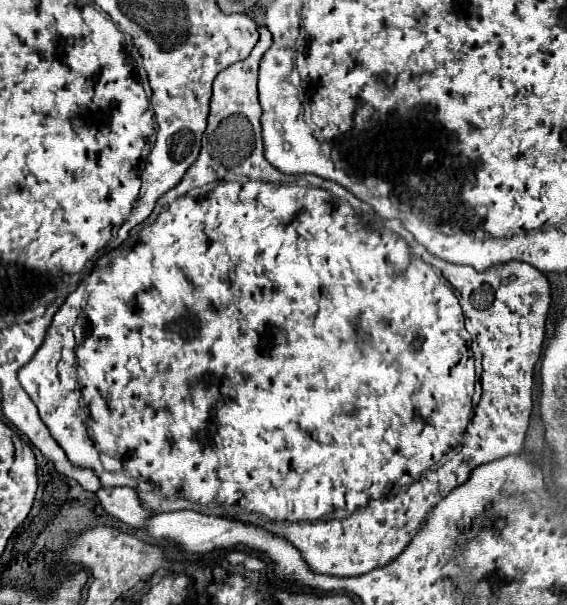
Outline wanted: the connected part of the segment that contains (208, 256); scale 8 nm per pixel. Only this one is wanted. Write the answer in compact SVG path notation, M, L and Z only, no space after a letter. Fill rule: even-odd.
M260 26L260 28L258 28L258 32L260 32L260 40L258 40L258 44L254 46L254 50L250 52L250 56L248 56L246 60L242 60L242 62L232 64L230 68L226 68L224 72L220 72L220 74L218 74L218 78L214 80L214 94L212 94L212 102L210 102L208 128L206 128L206 132L204 132L204 136L202 136L202 150L200 150L200 156L198 156L198 160L194 162L192 170L188 170L188 174L182 178L180 183L174 186L171 190L168 190L168 194L166 193L161 199L159 199L156 205L160 205L160 214L154 218L154 222L144 222L142 226L132 228L132 230L130 230L128 240L124 240L118 248L114 248L114 250L110 250L108 254L104 254L104 256L98 260L98 264L94 266L92 271L82 281L83 284L80 284L80 288L78 288L76 292L72 292L72 294L66 298L66 302L64 302L64 304L60 306L60 310L54 314L54 320L52 320L52 324L50 324L50 328L48 328L48 332L46 332L46 340L44 340L44 344L42 344L42 346L40 346L40 350L34 354L34 358L32 358L26 366L22 366L22 368L20 368L20 372L18 372L18 380L20 380L22 388L24 388L24 392L30 396L30 400L36 404L36 408L38 408L38 414L40 414L42 422L46 424L46 428L50 430L50 434L52 434L54 440L60 444L60 448L66 452L68 460L70 460L74 466L88 466L88 468L94 468L94 472L96 472L96 474L100 474L100 478L104 478L104 470L108 472L126 470L130 478L134 478L136 482L140 482L140 486L133 489L136 490L137 494L140 494L140 500L144 502L144 506L148 506L148 508L152 508L152 510L160 510L160 512L177 511L170 510L168 500L170 500L170 498L186 498L186 500L190 500L190 502L192 502L192 506L196 506L196 512L204 512L204 514L218 514L218 516L224 516L224 514L230 514L230 512L236 512L236 514L242 514L242 512L252 512L252 514L270 516L272 520L278 520L278 522L272 522L270 518L264 518L264 522L262 522L262 520L260 520L260 516L258 516L258 520L250 520L250 518L252 518L252 514L250 514L248 518L238 518L238 520L244 520L244 522L250 522L250 524L264 526L266 530L270 530L270 532L274 532L274 534L280 534L280 536L284 536L286 540L290 540L290 542L292 542L292 544L294 544L294 546L302 552L302 556L304 556L304 560L308 562L308 566L310 566L312 570L320 572L320 574L330 574L330 576L360 576L360 574L370 572L372 568L380 568L380 566L384 566L384 564L394 562L394 560L398 558L398 554L402 554L402 550L404 550L404 548L412 542L412 538L418 534L418 530L422 528L422 524L424 524L424 522L426 522L426 518L430 516L432 508L436 508L436 504L438 504L442 498L446 498L446 496L448 496L454 488L458 488L460 484L464 484L464 482L468 480L470 472L472 472L476 466L480 466L480 464L484 464L484 462L500 460L502 456L508 456L508 454L520 454L520 452L522 452L522 442L524 442L526 428L528 428L530 410L532 410L532 382L534 382L534 366L536 366L536 362L538 362L538 358L540 358L540 352L542 352L542 348L540 348L540 346L542 346L542 342L544 342L544 322L546 322L546 314L548 314L548 308L550 308L550 284L548 284L546 276L544 276L540 270L536 270L536 268L534 268L534 266L530 266L530 264L524 264L524 262L510 262L510 264L504 264L504 266L494 266L494 268L490 268L490 270L486 270L486 272L476 272L472 266L452 264L452 262L446 262L446 260L442 260L442 258L436 258L434 254L430 254L430 252L428 252L424 246L420 246L420 244L412 244L412 250L410 250L410 248L408 248L408 244L406 244L406 242L404 242L398 234L384 230L384 228L382 228L380 224L376 224L376 222L366 222L366 220L364 220L364 218L372 218L372 216L362 214L360 210L354 210L348 202L336 202L336 198L338 198L342 192L346 192L346 190L344 190L340 184L332 182L332 180L324 180L324 178L320 178L320 176L310 176L310 174L306 174L306 176L304 176L304 180L306 180L310 186L304 186L304 184L294 184L294 186L288 186L288 184L276 184L276 182L288 182L288 180L290 180L290 182L294 182L294 180L298 180L300 176L290 176L290 174L282 174L282 172L280 172L280 174L276 174L276 168L264 160L264 152L262 152L264 148L262 148L262 136L260 136L260 112L262 112L262 110L260 110L260 104L258 104L258 90L256 90L256 82L258 82L258 64L260 64L260 58L264 56L264 52L272 46L272 34L270 34L270 30L268 30L268 28L264 28L264 26ZM230 174L242 174L242 176L246 176L246 178L250 178L250 180L248 180L248 182L244 182L244 184L240 184L240 182L234 181ZM324 182L332 186L332 192L336 194L336 198L332 198L332 194L328 194L326 190L322 190L322 186L320 186L320 184L324 184ZM432 266L436 266L436 268L442 272L442 276L444 276L450 284L452 284L452 288L454 288L454 290L458 290L458 298L454 296L452 288L450 288L450 286L448 286L448 284L446 284L446 282L444 282L444 280L442 280L442 278L434 272L434 268L432 268ZM462 312L464 312L464 318L466 318L466 320L472 324L472 328L476 328L476 332L478 332L478 346L480 346L480 352L482 352L482 368L484 368L484 370L482 370L482 376L480 376L480 384L482 384L482 398L480 398L480 402L478 402L478 406L476 406L474 416L470 416L470 419L472 418L472 420L469 419L470 424L468 421L468 412L470 412L472 394L474 394L474 356L472 356L472 348L470 348L470 346L472 346L472 338L470 338L470 334L468 334L468 332L466 332L466 328L464 328L464 318L462 318ZM338 510L356 510L356 512L352 512L352 514L348 514L348 516L342 516L342 518L326 520L326 522L314 522L314 518L334 516Z

